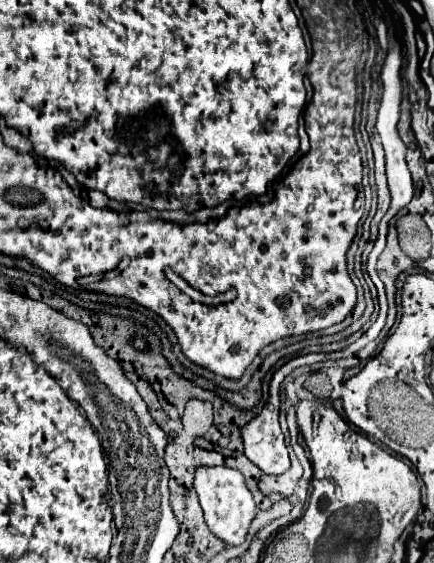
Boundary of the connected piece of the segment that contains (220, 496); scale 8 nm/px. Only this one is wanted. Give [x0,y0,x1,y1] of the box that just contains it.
[194,467,258,547]

